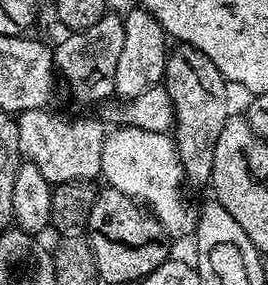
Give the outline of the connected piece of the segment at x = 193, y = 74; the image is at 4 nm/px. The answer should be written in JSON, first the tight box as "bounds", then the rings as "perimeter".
{"bounds":[162,46,230,185],"perimeter":[[[176,46],[168,53],[162,87],[170,94],[176,111],[174,141],[184,170],[184,179],[189,185],[207,185],[212,178],[214,146],[218,146],[218,134],[222,134],[222,126],[226,126],[230,115],[230,85],[218,66],[214,66],[214,62],[206,58],[206,54],[202,54],[197,48]]]}

